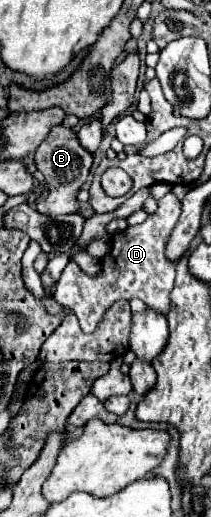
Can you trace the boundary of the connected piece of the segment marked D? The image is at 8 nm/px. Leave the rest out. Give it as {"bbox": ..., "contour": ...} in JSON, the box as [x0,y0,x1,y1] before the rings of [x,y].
{"bbox":[55,191,181,333],"contour":[[[169,191],[159,199],[159,209],[149,215],[141,225],[127,227],[123,233],[113,235],[111,251],[101,259],[103,267],[97,277],[87,277],[77,263],[69,263],[55,285],[55,301],[63,307],[69,307],[85,333],[93,333],[103,313],[117,299],[139,297],[147,307],[167,315],[169,313],[169,293],[175,283],[175,263],[169,263],[165,257],[165,243],[181,215],[181,201]]]}

